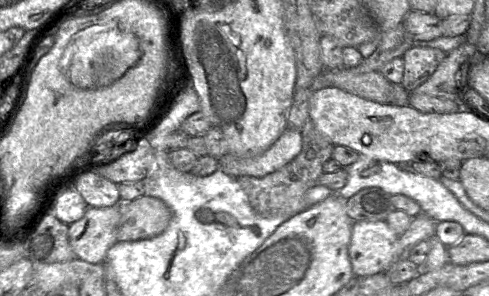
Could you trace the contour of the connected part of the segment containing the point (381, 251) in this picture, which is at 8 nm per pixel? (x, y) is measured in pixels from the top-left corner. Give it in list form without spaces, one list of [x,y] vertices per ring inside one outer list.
[[[386,221],[353,222],[348,254],[354,276],[386,273],[392,265],[398,237]]]

